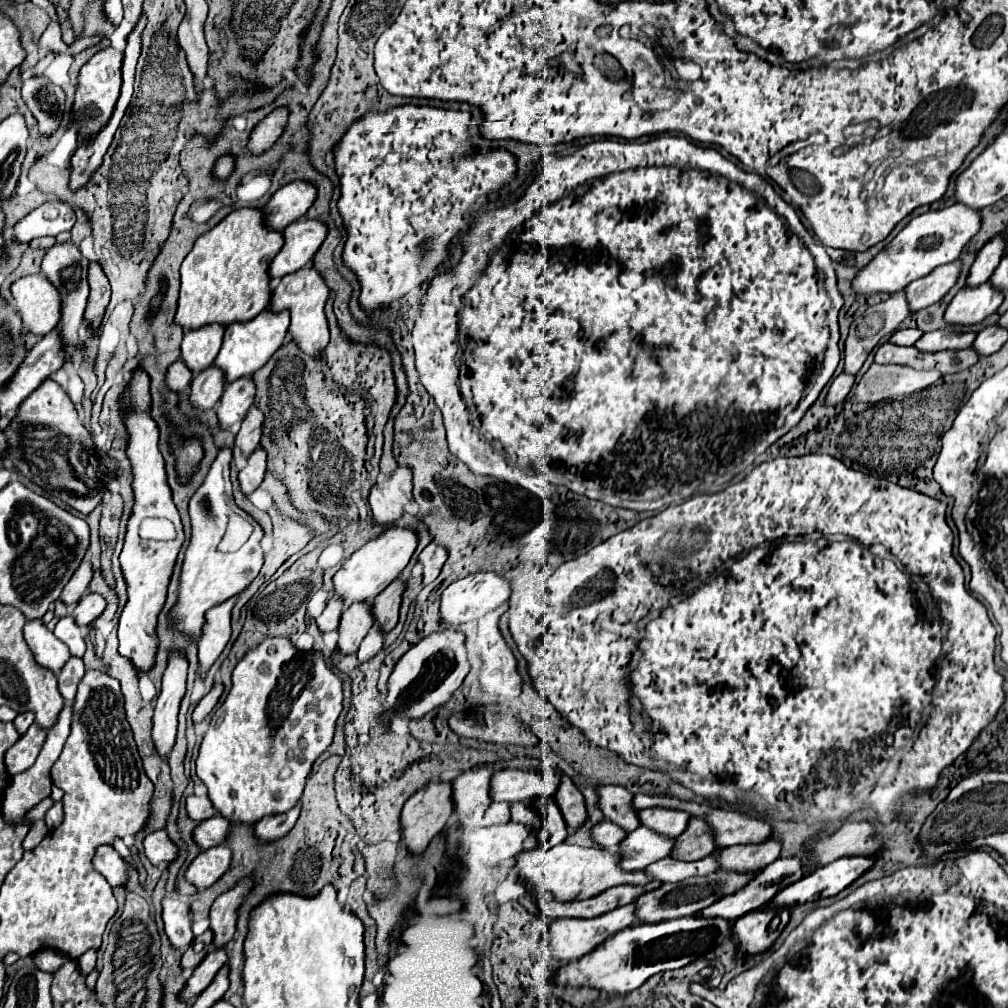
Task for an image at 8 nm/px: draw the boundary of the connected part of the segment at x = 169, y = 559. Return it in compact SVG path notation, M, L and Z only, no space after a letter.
M142 366L134 368L128 388L120 394L120 406L126 414L128 448L126 456L132 466L132 490L134 506L128 518L126 542L120 554L120 566L128 584L128 602L120 614L118 640L122 656L130 658L138 670L150 670L156 656L158 638L154 634L156 618L166 602L166 586L170 582L178 552L184 542L184 530L180 514L172 502L172 490L166 480L164 458L158 450L160 432L158 424L150 416L150 378Z

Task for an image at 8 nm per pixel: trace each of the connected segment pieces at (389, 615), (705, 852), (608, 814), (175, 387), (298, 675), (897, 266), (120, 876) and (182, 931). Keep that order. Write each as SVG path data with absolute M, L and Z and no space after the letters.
M396 580L388 588L384 588L372 602L374 620L384 634L390 632L398 622L398 608L400 608L402 592L404 592L404 582Z
M690 818L686 830L676 838L670 856L676 860L690 862L690 860L706 858L714 850L716 846L712 842L712 834L706 822L702 822L702 818Z
M598 786L598 806L606 820L618 824L622 830L632 832L640 826L636 810L630 806L632 794L622 786Z
M176 360L172 366L168 366L164 382L166 382L168 390L180 392L180 390L184 390L190 384L190 378L192 378L192 372L186 370L186 366L184 366L182 360Z
M266 638L266 642L262 642L262 646L250 650L250 654L246 654L246 658L242 658L238 662L238 666L234 668L232 674L232 690L226 696L224 704L214 712L212 722L208 732L204 734L204 740L200 744L200 754L196 758L196 774L198 778L204 782L204 786L208 788L208 798L212 800L214 810L224 816L230 822L238 822L238 824L254 824L264 816L274 816L274 814L282 814L288 812L290 808L296 806L296 802L302 796L304 790L304 782L306 776L314 764L314 760L330 746L332 736L334 736L334 726L336 726L336 718L342 712L342 682L340 678L326 666L326 662L322 660L320 654L312 654L312 652L298 652L288 638Z
M952 204L948 208L930 210L922 216L912 218L898 234L896 238L884 246L872 262L868 262L852 280L852 290L862 296L872 296L878 292L894 294L902 288L906 288L910 282L930 274L936 266L954 262L966 242L978 232L980 228L980 212L966 208L962 204Z
M108 844L98 846L96 856L94 856L94 868L112 884L112 886L122 886L126 882L126 866L122 856Z
M164 898L162 900L162 918L164 918L164 930L170 938L170 944L184 952L188 944L192 942L194 934L190 930L190 918L188 918L188 904L180 898Z

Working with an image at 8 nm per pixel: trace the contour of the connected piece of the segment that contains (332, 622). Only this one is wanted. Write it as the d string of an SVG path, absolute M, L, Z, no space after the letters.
M332 596L324 608L324 612L316 618L316 624L320 628L322 634L326 632L332 632L338 628L338 622L340 622L340 614L342 614L342 600Z

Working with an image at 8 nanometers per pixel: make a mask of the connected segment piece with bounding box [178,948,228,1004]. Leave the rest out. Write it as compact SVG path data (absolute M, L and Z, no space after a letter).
M220 948L220 950L212 950L194 970L194 974L188 978L186 986L182 988L182 992L178 994L178 998L186 1004L190 1004L192 998L196 998L210 982L212 978L216 976L216 972L222 968L222 964L226 962L226 950Z

